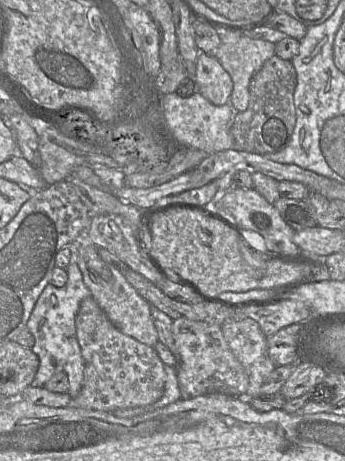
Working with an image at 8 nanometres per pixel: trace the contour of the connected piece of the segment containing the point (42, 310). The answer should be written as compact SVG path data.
M70 262L66 270L67 284L64 287L56 287L49 283L45 287L30 315L27 328L35 338L32 350L40 360L31 386L42 387L55 373L64 371L69 381L67 393L74 399L81 392L85 373L85 362L77 339L76 315L80 303L91 296L91 291L83 281L83 275L77 262Z

